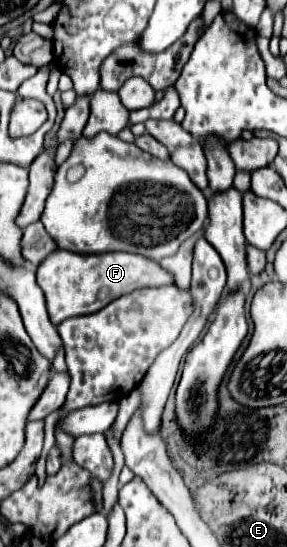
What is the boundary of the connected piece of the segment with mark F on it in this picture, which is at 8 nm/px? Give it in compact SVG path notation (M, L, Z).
M72 251L50 253L36 269L36 281L46 297L46 309L52 325L60 325L68 317L96 313L116 297L132 293L140 287L170 285L172 275L158 263L134 255L134 253L102 253L102 255L80 255Z

